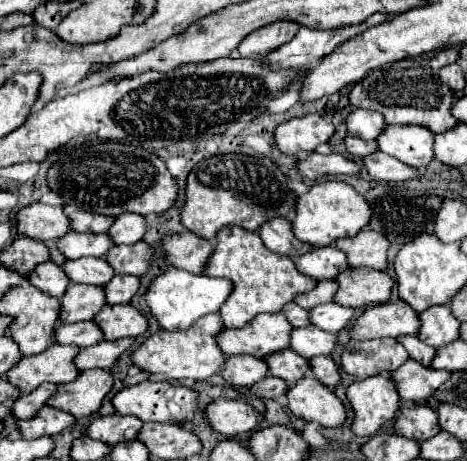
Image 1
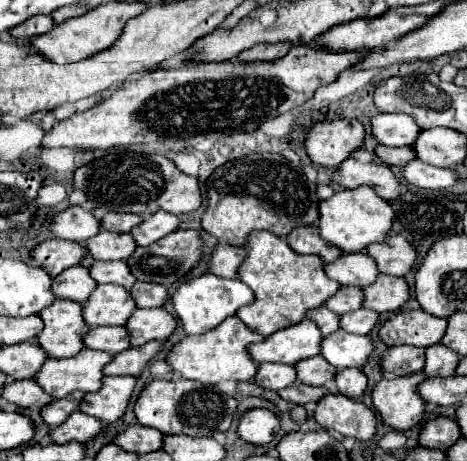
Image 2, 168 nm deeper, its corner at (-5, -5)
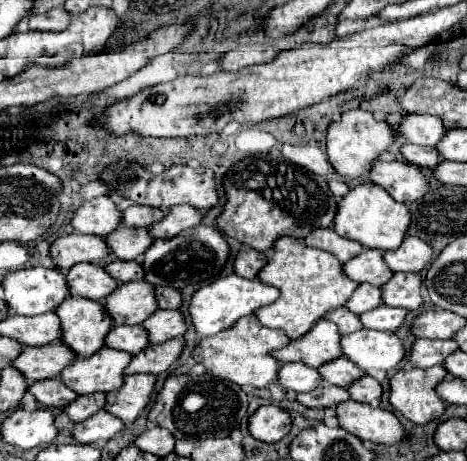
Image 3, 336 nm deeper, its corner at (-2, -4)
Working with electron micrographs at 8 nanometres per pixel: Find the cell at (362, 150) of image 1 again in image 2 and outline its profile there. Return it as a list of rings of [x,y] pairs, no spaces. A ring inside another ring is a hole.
[[[378,145],[376,155],[386,165],[396,165],[396,167],[404,167],[408,161],[416,159],[416,153],[412,151],[412,147],[386,147],[386,145]]]

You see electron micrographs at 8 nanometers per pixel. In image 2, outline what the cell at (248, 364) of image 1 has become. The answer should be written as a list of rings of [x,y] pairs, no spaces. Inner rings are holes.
[[[260,363],[256,383],[264,389],[280,391],[284,387],[290,387],[296,381],[296,367],[294,365],[282,365],[282,363]]]

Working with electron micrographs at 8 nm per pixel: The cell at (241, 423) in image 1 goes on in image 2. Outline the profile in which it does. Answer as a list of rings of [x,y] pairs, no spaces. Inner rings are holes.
[[[268,409],[246,411],[238,425],[240,437],[254,445],[268,445],[278,429],[280,429],[280,419]]]

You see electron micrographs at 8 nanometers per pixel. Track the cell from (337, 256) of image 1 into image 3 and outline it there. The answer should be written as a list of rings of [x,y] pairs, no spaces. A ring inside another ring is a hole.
[[[363,250],[359,256],[343,264],[343,274],[357,284],[367,282],[373,286],[383,286],[383,282],[393,276],[393,272],[383,262],[381,250]]]

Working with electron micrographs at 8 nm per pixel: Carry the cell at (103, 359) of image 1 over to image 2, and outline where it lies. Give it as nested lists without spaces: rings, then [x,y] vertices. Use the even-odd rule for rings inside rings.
[[[150,341],[142,347],[130,347],[124,353],[118,353],[108,367],[104,367],[106,375],[140,375],[148,361],[152,361],[162,349],[162,341]]]

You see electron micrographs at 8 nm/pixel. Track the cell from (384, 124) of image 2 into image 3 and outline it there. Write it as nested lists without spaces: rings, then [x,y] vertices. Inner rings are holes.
[[[405,114],[397,126],[397,132],[405,138],[405,142],[433,146],[445,132],[439,118],[421,116],[421,114]]]

